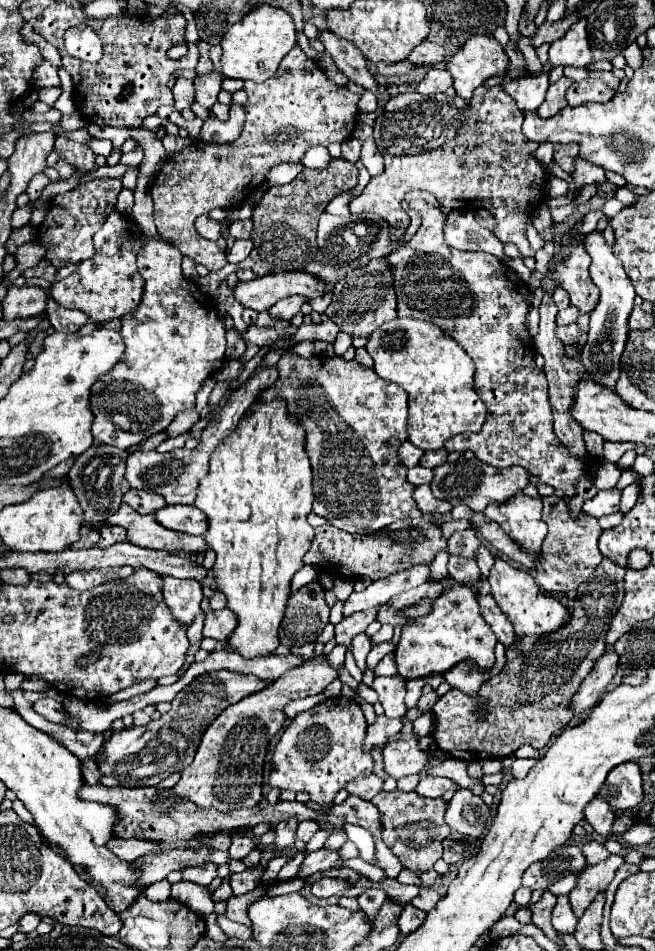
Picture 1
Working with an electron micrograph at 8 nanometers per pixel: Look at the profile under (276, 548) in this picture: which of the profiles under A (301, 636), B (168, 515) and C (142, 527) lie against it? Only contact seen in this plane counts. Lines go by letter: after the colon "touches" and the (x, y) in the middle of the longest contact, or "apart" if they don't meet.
A: touches (282, 618)
B: touches (205, 516)
C: touches (205, 541)

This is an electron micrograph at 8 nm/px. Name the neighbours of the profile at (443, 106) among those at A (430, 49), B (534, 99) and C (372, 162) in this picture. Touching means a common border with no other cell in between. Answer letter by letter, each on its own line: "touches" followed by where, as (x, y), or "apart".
A: apart
B: touches (511, 98)
C: touches (384, 164)

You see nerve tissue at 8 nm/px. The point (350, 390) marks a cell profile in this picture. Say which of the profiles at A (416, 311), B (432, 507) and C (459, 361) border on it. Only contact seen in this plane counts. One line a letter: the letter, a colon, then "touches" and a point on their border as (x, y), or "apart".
A: apart
B: touches (416, 502)
C: touches (403, 390)

